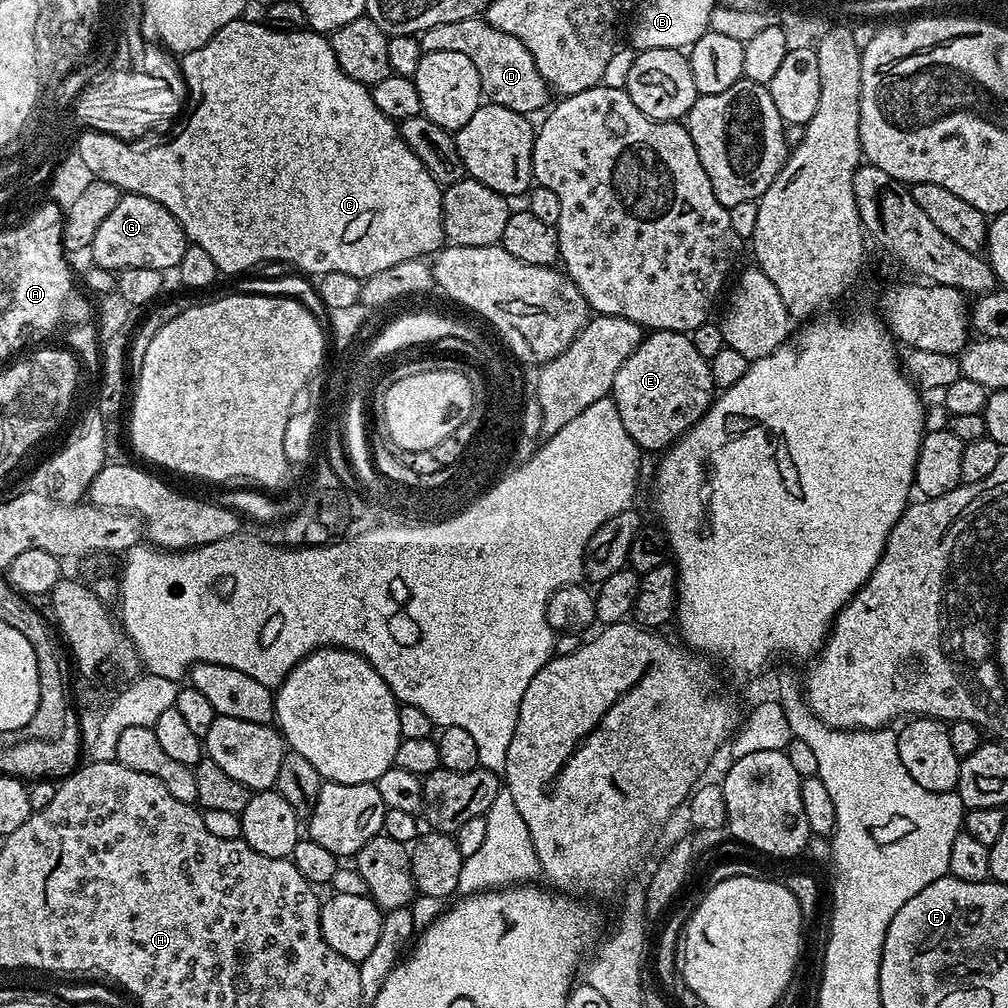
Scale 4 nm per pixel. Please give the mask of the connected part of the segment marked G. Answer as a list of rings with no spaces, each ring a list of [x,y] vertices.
[[[124,194],[118,206],[114,206],[114,210],[110,210],[108,217],[103,220],[102,226],[98,226],[98,234],[94,234],[90,249],[90,260],[93,265],[113,274],[138,266],[164,272],[179,266],[189,243],[184,235],[184,227],[176,221],[174,214],[170,214],[170,210],[166,210],[166,206],[162,206],[162,202],[154,202],[154,198],[145,196]]]

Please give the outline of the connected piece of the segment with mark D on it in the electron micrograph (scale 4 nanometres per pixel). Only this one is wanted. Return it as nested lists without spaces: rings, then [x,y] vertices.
[[[487,19],[442,22],[419,33],[418,39],[424,53],[454,50],[454,54],[466,54],[466,58],[474,62],[474,70],[478,70],[480,90],[487,103],[506,106],[510,110],[525,114],[533,114],[532,112],[538,111],[544,103],[549,103],[549,86],[538,72],[538,66],[534,66],[530,50],[526,50],[526,46],[522,46],[522,42],[514,38],[514,34],[502,34],[502,30],[494,30],[494,26],[490,26]]]

